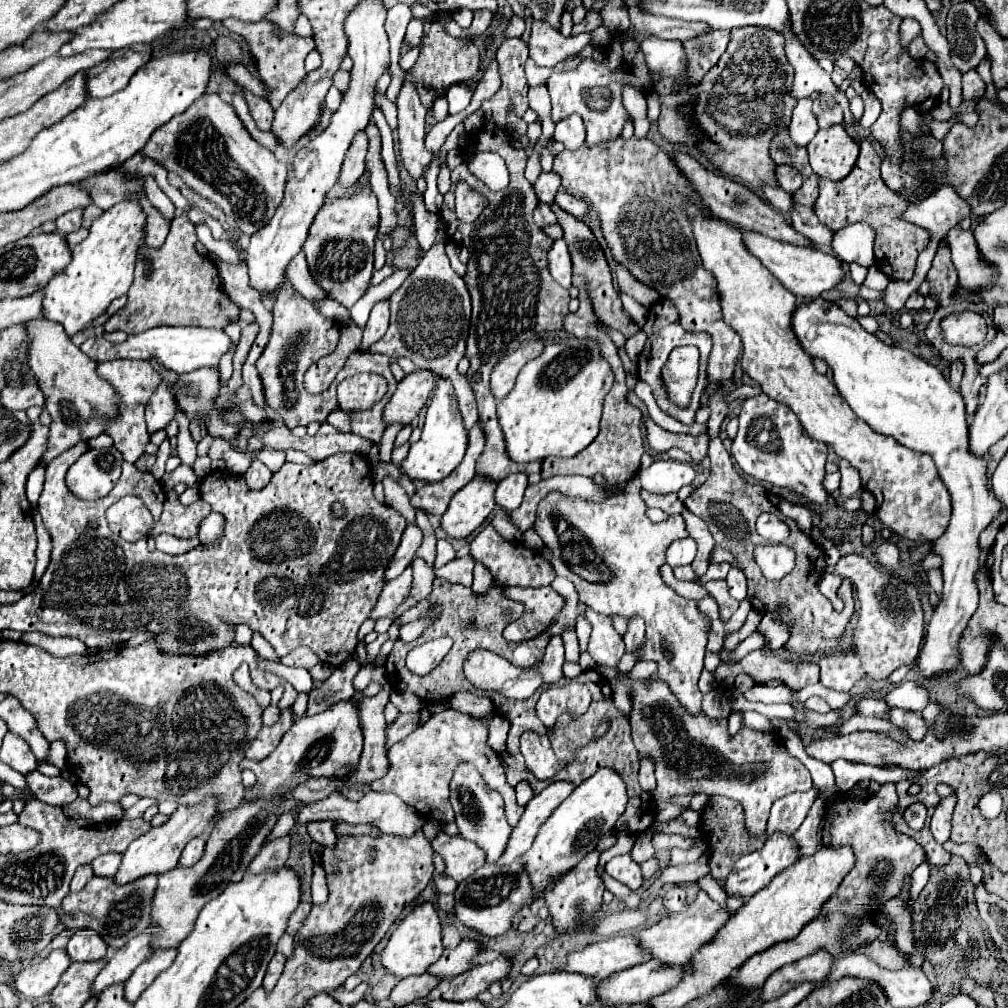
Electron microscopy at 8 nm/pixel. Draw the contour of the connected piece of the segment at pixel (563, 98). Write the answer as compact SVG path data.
M630 32L614 36L612 44L606 50L606 60L602 64L594 64L590 58L582 60L580 70L574 72L562 72L552 74L546 82L552 98L552 120L554 124L566 118L570 112L576 112L582 116L586 124L586 144L598 144L604 140L612 140L614 136L622 134L624 122L628 118L628 112L622 106L622 84L628 82L636 86L642 92L648 92L652 86L644 56L640 52L640 46L630 40Z

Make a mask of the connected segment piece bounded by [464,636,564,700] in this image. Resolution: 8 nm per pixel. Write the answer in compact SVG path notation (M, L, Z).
M552 636L548 646L546 646L544 658L538 664L530 666L530 668L518 668L514 664L508 664L502 656L498 656L496 652L490 652L490 650L474 650L474 652L468 654L468 658L464 662L464 674L466 674L466 680L478 690L498 692L498 694L502 694L502 696L509 699L524 700L532 696L542 684L560 682L564 678L562 664L564 664L562 638Z

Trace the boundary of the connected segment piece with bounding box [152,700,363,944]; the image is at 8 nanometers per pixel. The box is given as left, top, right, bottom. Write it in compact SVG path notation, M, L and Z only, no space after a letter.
M352 700L338 702L328 712L318 716L300 718L284 734L278 748L264 760L254 761L244 758L240 764L250 769L256 776L256 784L246 790L246 796L240 806L232 810L222 810L216 824L212 826L210 838L206 840L204 856L190 868L176 866L170 872L158 876L158 888L152 904L152 922L156 922L162 932L154 944L180 944L194 928L194 922L214 896L226 888L230 882L242 880L248 870L248 864L258 854L268 834L278 822L278 808L282 802L290 802L294 790L304 784L308 778L322 776L324 770L330 770L330 778L344 780L358 766L363 749L363 736L358 724L356 704Z

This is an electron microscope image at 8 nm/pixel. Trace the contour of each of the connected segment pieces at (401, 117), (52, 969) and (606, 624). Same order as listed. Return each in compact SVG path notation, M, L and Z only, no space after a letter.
M406 80L398 100L398 146L400 146L400 158L402 168L408 172L412 180L418 180L422 174L422 168L430 162L430 152L424 148L424 106L418 100L418 92L414 82Z
M64 948L52 950L40 964L32 964L30 968L24 968L16 976L16 988L28 1000L38 1000L40 996L48 996L56 988L60 976L66 972L70 964L72 960Z
M586 610L586 614L588 614L588 620L592 622L592 636L588 644L590 656L596 660L596 664L616 670L624 654L622 636L612 628L608 616L598 614L594 610Z

